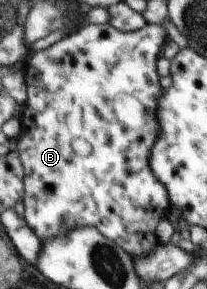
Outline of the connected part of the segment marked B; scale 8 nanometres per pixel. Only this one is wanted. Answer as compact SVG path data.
M109 21L107 24L85 25L79 33L70 36L65 35L62 40L44 50L29 55L26 59L23 72L28 81L29 99L27 105L24 106L25 110L21 117L24 128L17 143L17 150L21 154L27 173L27 179L25 179L26 194L23 201L26 207L24 216L31 229L41 237L44 243L51 241L53 237L67 235L77 227L98 227L103 235L115 240L115 243L120 243L123 249L127 249L134 259L151 255L162 244L159 235L157 235L157 229L173 208L173 201L171 201L171 191L155 175L155 171L151 167L151 153L155 151L155 145L159 143L158 131L161 131L161 123L157 119L157 111L159 111L159 101L166 92L161 87L161 75L159 75L159 69L157 69L157 61L162 57L169 39L169 31L167 31L164 24L148 23L145 29L124 32L117 29Z

